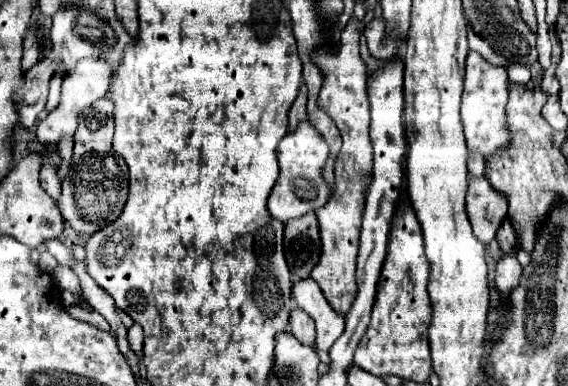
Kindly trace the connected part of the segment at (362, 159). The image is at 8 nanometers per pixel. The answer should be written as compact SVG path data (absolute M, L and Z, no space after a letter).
M355 18L341 32L341 42L335 52L323 48L315 54L315 62L327 74L321 94L319 106L333 118L337 124L343 148L335 160L335 192L329 202L317 210L319 226L321 226L321 258L311 272L311 278L323 290L327 302L333 306L337 314L347 314L351 302L355 302L355 268L357 268L357 250L359 250L359 230L361 216L365 206L365 190L371 182L373 168L373 148L369 140L369 100L367 100L367 66L359 54L359 32L367 24L357 22Z

